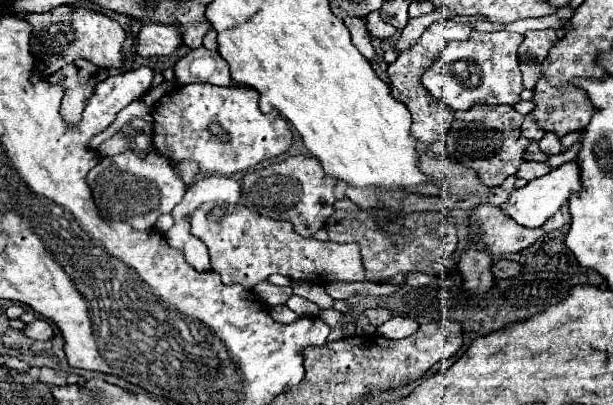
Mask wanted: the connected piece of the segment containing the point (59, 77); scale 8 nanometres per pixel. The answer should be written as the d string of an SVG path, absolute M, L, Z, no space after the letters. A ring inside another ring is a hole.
M76 59L74 63L64 65L60 71L52 73L48 77L48 83L64 87L64 99L62 99L62 117L68 127L76 127L82 119L82 111L92 97L92 91L96 83L104 81L108 77L106 69L96 67L90 61Z

